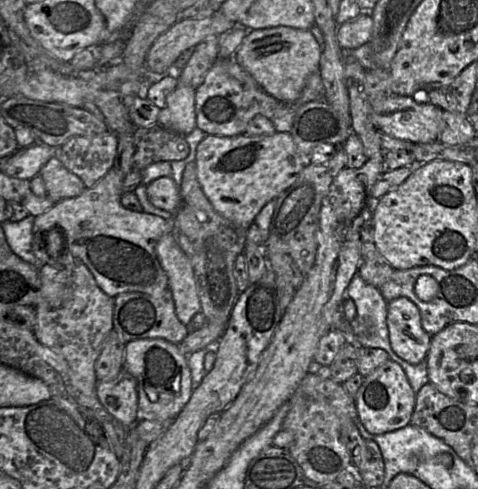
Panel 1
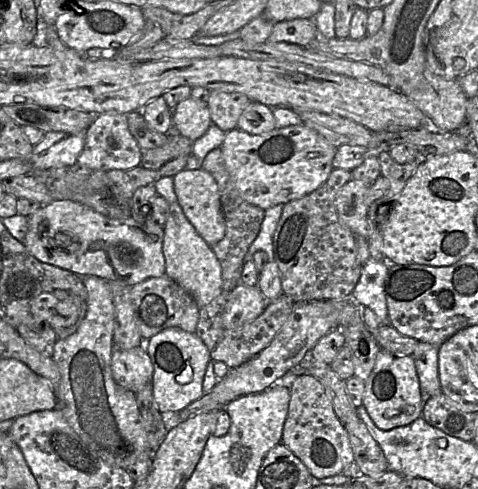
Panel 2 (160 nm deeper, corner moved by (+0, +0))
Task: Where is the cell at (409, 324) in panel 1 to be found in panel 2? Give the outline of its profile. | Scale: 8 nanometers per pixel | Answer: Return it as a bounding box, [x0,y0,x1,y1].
[412,342,442,395]

